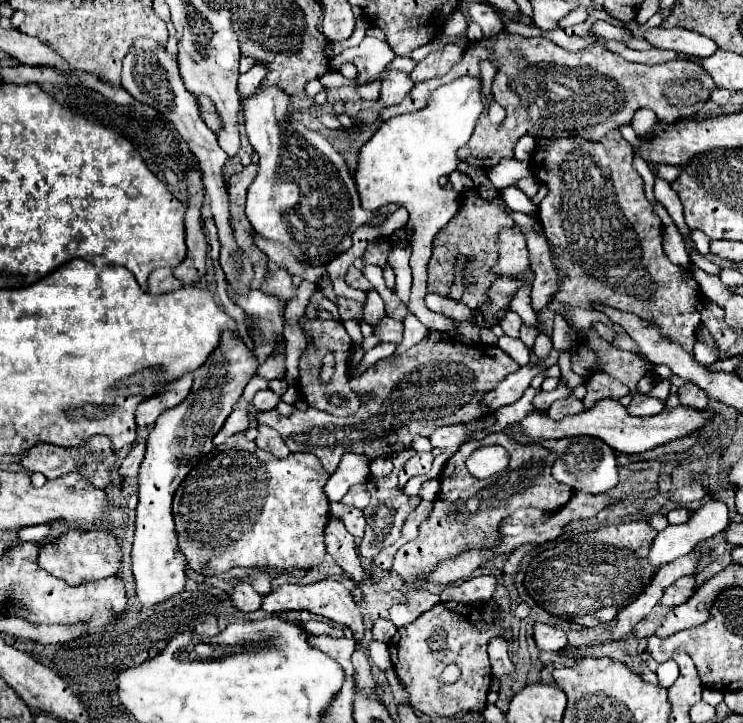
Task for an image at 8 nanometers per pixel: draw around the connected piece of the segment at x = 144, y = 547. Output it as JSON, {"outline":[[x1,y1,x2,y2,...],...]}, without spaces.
{"outline":[[224,331,220,345,212,357,194,373,192,393,188,401,176,405,176,409,164,411,154,429,148,435,146,457,138,475,138,507,136,507,136,533,132,547,132,573,136,585,136,597,144,607,154,607,178,593,186,583,186,557,178,549,178,537,172,519,172,497,182,479,198,463,198,459,214,449,212,437,220,431,226,417,232,413,250,377,256,373,258,363,252,351,240,337]]}

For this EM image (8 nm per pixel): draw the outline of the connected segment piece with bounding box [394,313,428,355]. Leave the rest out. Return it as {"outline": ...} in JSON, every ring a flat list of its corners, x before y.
{"outline":[[408,313,406,315,406,319,404,319,404,341,402,341,402,345,400,345,400,349,396,349,396,353,394,355,400,355,400,353,404,353,404,351,408,351,412,345,416,345,416,343,420,343,424,337,426,337,426,333,428,333,428,329,412,315,412,313]]}

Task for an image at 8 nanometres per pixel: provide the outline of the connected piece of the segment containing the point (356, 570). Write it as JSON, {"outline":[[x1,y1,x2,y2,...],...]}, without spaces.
{"outline":[[328,521,324,529,324,541,326,541,326,553,332,555,332,559,344,569,346,575,350,575,356,583,362,583,368,579,368,573,362,569,354,537,346,531,342,521]]}

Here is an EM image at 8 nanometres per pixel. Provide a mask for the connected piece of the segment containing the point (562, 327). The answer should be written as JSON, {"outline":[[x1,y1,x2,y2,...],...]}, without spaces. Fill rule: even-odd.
{"outline":[[555,313,552,343,555,349,567,350,575,347,576,334,564,318]]}

